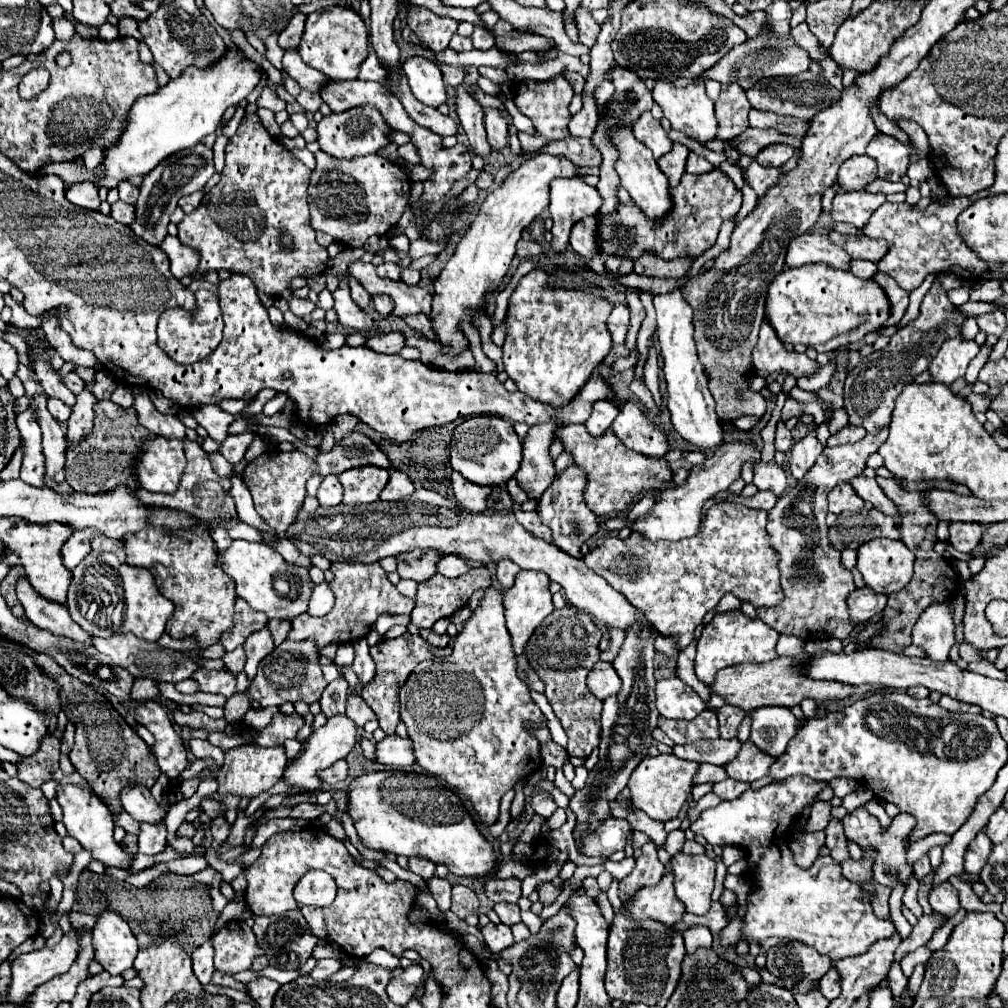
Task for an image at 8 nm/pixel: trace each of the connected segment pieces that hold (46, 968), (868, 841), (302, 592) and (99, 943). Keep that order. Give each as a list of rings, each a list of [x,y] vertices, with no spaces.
[[[73,928],[55,946],[43,946],[29,954],[19,954],[13,966],[13,982],[9,988],[9,1002],[23,1006],[23,1000],[43,982],[55,974],[65,974],[71,962],[79,956],[79,928]]]
[[[863,806],[853,810],[849,816],[843,818],[843,826],[845,826],[845,834],[851,842],[855,842],[861,850],[875,850],[875,860],[873,860],[873,880],[881,882],[881,886],[889,886],[891,890],[897,884],[905,884],[905,888],[909,886],[913,874],[913,866],[907,862],[907,844],[905,840],[909,838],[913,826],[915,826],[915,818],[909,814],[898,814],[892,819],[890,826],[886,830],[881,830],[881,824],[875,816],[871,816]]]
[[[233,540],[233,544],[219,554],[217,564],[235,580],[237,596],[243,598],[253,610],[265,612],[267,618],[293,620],[295,616],[307,612],[307,602],[313,592],[313,582],[309,572],[301,566],[287,564],[281,554],[277,554],[267,544],[255,544],[245,540]]]
[[[111,910],[97,914],[97,922],[91,928],[95,960],[109,974],[121,974],[133,968],[133,960],[139,952],[137,938],[133,936],[129,924]]]

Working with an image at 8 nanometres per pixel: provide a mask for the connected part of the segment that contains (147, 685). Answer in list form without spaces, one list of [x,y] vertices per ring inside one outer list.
[[[135,680],[129,698],[131,700],[151,700],[157,698],[159,690],[157,690],[157,682],[155,680]]]

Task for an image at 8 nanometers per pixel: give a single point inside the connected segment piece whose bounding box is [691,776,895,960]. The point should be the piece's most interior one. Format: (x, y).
(819, 907)

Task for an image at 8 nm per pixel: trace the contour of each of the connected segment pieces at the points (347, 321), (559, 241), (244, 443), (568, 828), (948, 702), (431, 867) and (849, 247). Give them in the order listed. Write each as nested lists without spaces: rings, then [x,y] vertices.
[[[345,280],[339,282],[337,290],[333,292],[333,310],[337,314],[337,322],[347,326],[347,328],[353,328],[353,330],[365,330],[365,328],[371,328],[373,326],[373,320],[353,302],[351,294],[349,294],[349,286]]]
[[[557,178],[557,180],[553,180],[551,182],[551,198],[549,198],[549,212],[551,212],[551,218],[553,218],[551,250],[555,254],[563,252],[569,246],[569,230],[571,230],[571,226],[575,222],[579,222],[581,218],[585,218],[585,216],[597,214],[601,204],[603,204],[603,200],[597,194],[597,190],[587,186],[581,178]]]
[[[243,432],[243,434],[231,434],[227,436],[225,442],[221,442],[219,452],[225,456],[227,462],[231,462],[233,466],[239,464],[247,452],[247,446],[251,444],[251,440],[255,438],[253,432]]]
[[[566,812],[567,821],[558,829],[548,832],[547,840],[552,843],[558,850],[567,852],[569,860],[576,863],[577,866],[594,866],[604,864],[608,858],[605,856],[587,857],[578,853],[574,839],[572,837],[572,830],[576,824],[576,817],[573,812]]]
[[[941,696],[941,702],[939,702],[941,708],[949,710],[949,712],[973,712],[973,714],[981,714],[983,710],[979,706],[973,706],[973,704],[963,704],[959,700],[953,700],[949,696]]]
[[[409,858],[409,870],[419,874],[421,878],[431,878],[435,872],[435,864],[429,862],[427,858]]]
[[[831,232],[829,238],[835,246],[841,246],[851,258],[863,258],[863,260],[879,262],[887,254],[887,242],[885,240],[867,238],[865,234],[847,236],[847,234],[839,234],[839,232]]]

